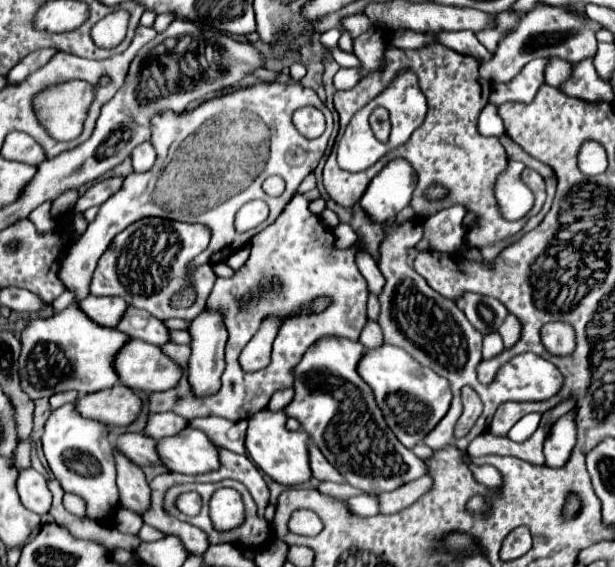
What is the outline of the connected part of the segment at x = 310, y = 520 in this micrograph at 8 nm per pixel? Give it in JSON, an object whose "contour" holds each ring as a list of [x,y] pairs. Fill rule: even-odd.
{"contour":[[[309,509],[297,511],[297,529],[295,529],[297,533],[301,533],[301,535],[317,535],[321,529],[323,529],[321,519],[313,511],[309,511]]]}

